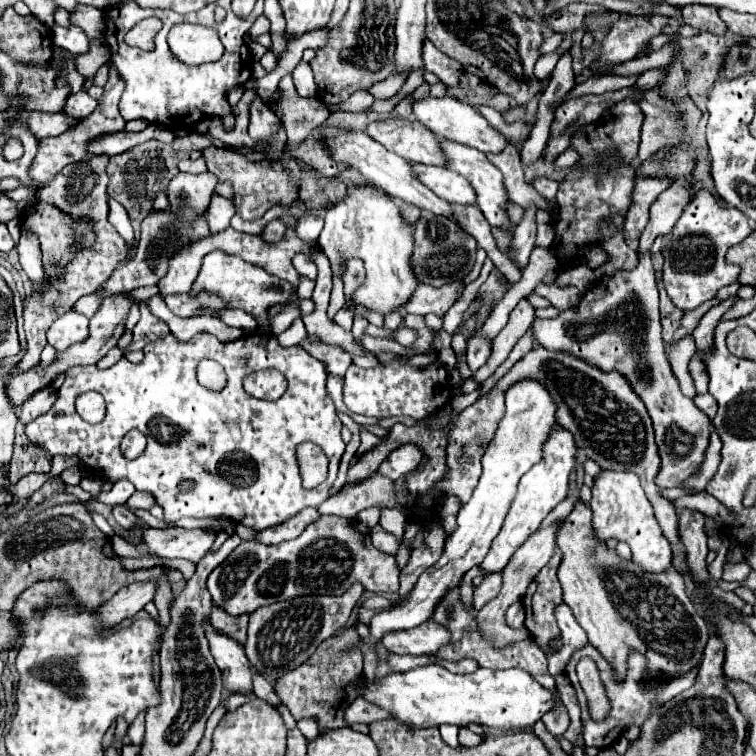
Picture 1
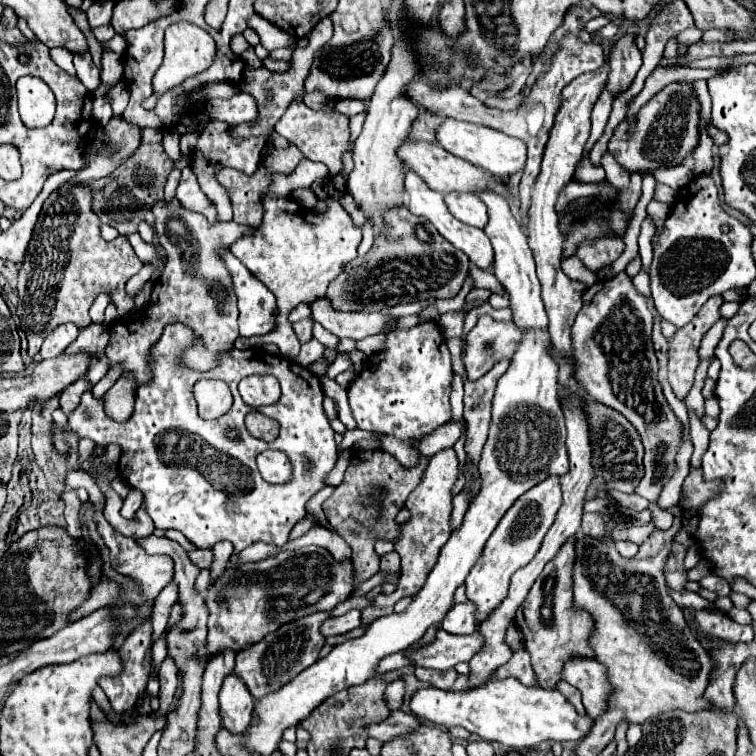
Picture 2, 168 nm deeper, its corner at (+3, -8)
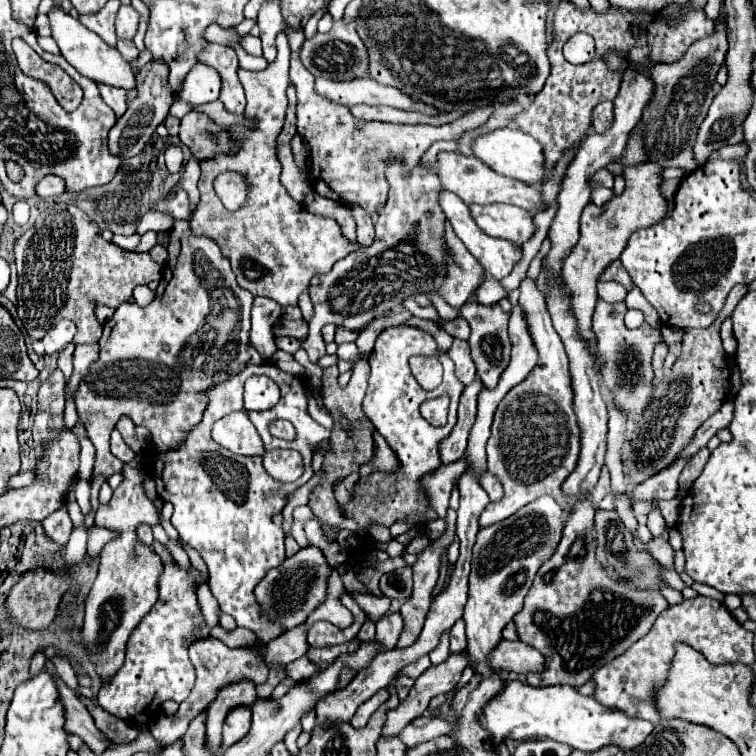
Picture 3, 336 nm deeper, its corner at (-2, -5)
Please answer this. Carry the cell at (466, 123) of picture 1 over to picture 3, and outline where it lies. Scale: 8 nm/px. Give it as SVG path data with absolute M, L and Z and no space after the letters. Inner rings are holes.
M502 127L502 129L494 129L488 131L484 135L478 135L472 139L472 153L474 157L478 157L480 161L484 161L490 169L494 169L500 175L530 183L530 185L540 185L540 181L544 179L544 155L542 155L542 147L538 141L534 141L530 135L512 129L512 127Z

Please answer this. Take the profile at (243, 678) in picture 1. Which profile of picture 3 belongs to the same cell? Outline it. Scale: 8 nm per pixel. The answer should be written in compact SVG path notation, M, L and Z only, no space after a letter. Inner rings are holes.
M238 705L234 707L234 711L230 709L222 729L222 749L240 741L250 731L250 723L252 723L252 709L248 705Z

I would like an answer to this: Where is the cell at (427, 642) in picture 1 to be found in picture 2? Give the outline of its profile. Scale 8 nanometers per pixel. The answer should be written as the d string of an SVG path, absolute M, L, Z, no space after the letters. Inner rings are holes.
M441 628L429 646L411 650L409 658L415 662L415 666L449 670L459 662L469 662L473 654L483 648L483 644L485 642L479 632L473 632L469 636L453 636Z

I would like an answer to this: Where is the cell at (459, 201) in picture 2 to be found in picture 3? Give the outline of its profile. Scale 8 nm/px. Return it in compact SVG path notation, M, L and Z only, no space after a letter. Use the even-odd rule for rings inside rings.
M490 203L490 205L468 205L470 215L476 225L488 235L508 239L512 243L522 245L534 233L532 213L506 203Z

